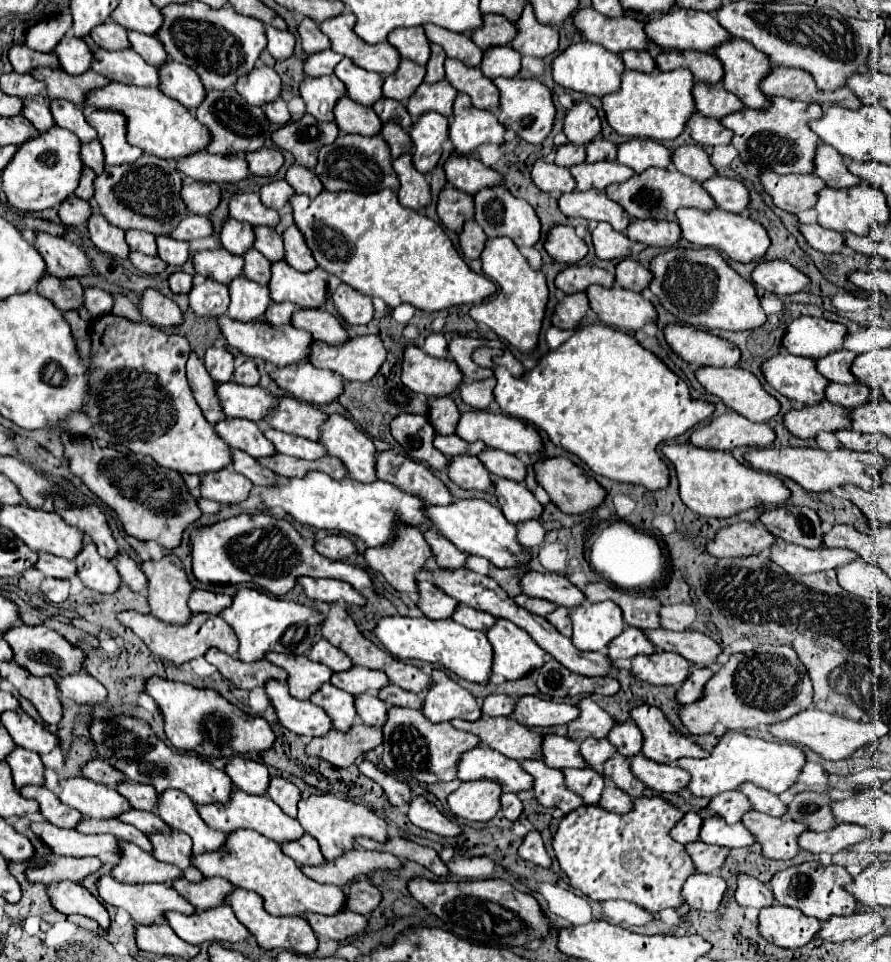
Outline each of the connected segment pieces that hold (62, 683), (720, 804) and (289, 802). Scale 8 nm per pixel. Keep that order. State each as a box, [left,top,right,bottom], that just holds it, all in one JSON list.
[[56,670,106,706],[708,790,752,824],[268,776,300,816]]

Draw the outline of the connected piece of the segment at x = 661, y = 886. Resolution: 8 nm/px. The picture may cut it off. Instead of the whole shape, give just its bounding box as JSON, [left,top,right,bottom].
[554,798,696,912]

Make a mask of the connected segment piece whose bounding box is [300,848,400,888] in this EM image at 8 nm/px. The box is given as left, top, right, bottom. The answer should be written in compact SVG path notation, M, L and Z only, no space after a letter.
M354 848L340 856L340 860L330 860L320 866L300 866L300 870L316 882L336 884L346 888L346 884L354 878L366 878L374 870L390 870L400 868L400 860L388 852L370 852L362 848Z

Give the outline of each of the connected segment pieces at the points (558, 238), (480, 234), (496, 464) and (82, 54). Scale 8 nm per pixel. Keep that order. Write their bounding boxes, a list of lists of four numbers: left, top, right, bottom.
[[544,224,588,264],[460,220,486,258],[478,448,526,482],[54,34,92,74]]

